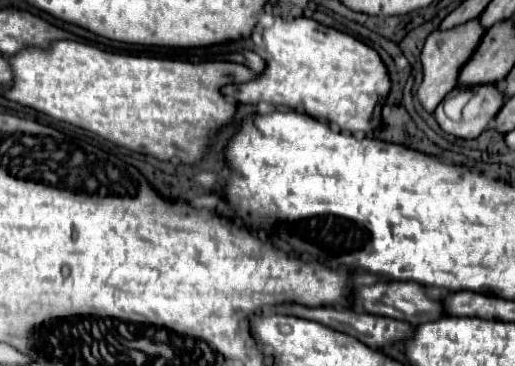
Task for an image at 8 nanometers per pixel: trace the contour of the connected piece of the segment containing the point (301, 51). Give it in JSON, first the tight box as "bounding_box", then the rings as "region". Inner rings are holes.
{"bounding_box":[222,16,390,134],"region":[[[276,16],[274,24],[262,30],[262,42],[268,54],[266,68],[254,80],[222,86],[224,98],[242,104],[264,100],[272,106],[286,106],[352,134],[366,134],[380,126],[378,116],[390,92],[390,78],[376,50],[304,16],[292,20]]]}

